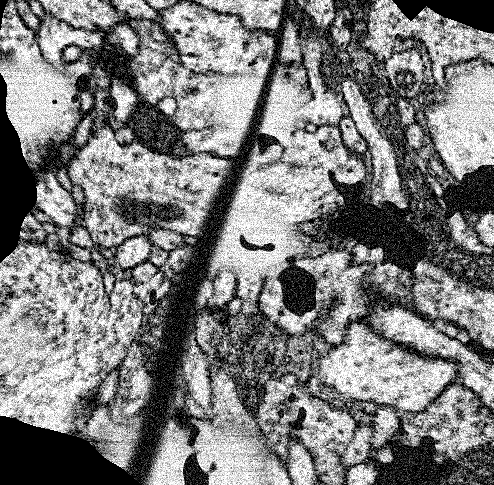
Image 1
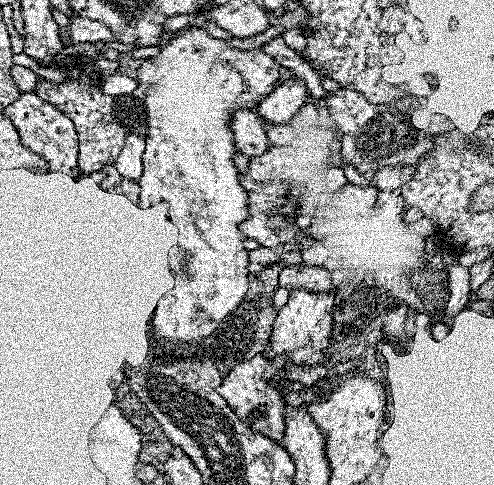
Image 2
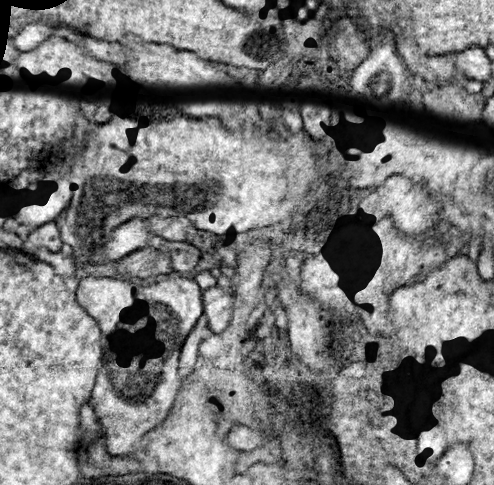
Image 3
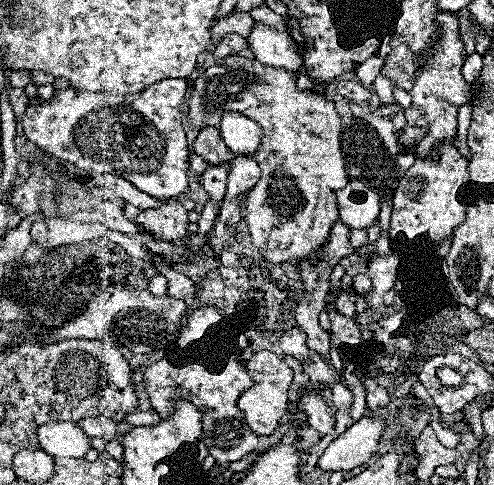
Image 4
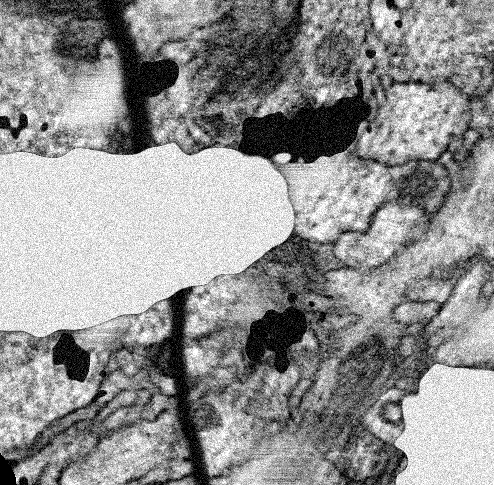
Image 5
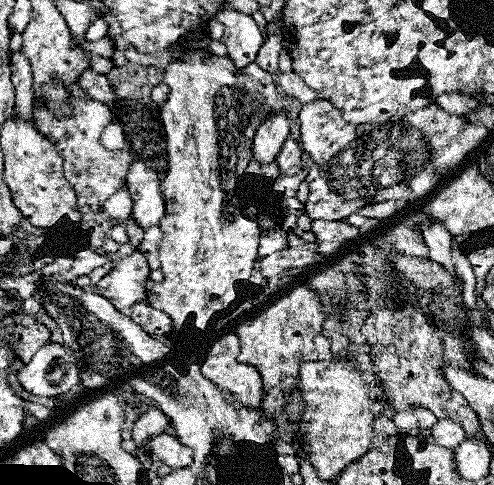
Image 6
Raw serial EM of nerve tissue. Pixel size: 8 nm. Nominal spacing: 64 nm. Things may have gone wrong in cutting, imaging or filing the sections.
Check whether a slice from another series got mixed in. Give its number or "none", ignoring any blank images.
none

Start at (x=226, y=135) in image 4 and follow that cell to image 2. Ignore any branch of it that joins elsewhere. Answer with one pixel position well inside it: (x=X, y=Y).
(x=289, y=98)

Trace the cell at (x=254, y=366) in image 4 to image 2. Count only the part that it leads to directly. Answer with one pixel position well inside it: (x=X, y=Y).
(x=247, y=394)

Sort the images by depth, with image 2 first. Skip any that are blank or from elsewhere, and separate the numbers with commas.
2, 1, 6, 3, 5, 4

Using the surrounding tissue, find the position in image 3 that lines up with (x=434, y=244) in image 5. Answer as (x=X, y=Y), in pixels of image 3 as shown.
(x=447, y=169)

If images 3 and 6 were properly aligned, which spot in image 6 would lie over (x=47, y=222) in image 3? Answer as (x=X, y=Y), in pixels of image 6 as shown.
(x=255, y=55)

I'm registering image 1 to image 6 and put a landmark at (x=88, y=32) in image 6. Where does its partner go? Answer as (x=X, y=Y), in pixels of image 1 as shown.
(x=73, y=46)

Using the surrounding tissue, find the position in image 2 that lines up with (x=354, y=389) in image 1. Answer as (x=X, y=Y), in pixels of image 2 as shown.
(x=368, y=413)

